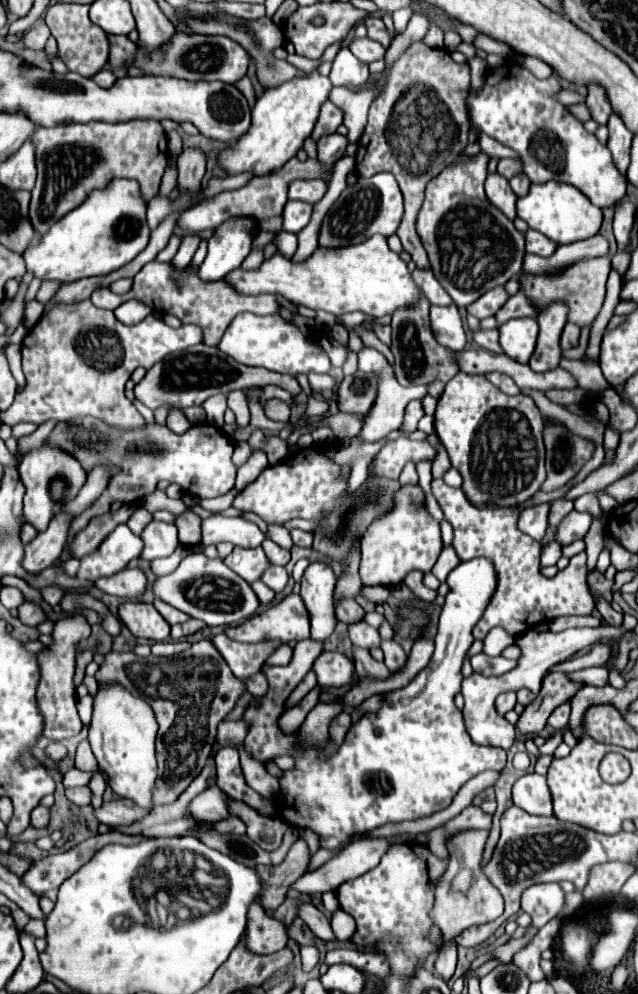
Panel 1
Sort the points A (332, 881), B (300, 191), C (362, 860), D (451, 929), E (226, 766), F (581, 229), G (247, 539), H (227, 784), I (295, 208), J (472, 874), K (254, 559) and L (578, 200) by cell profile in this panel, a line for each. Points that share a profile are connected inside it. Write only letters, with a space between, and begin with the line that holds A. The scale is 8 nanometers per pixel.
A C
B
D J
E H
F L
G
I
K

